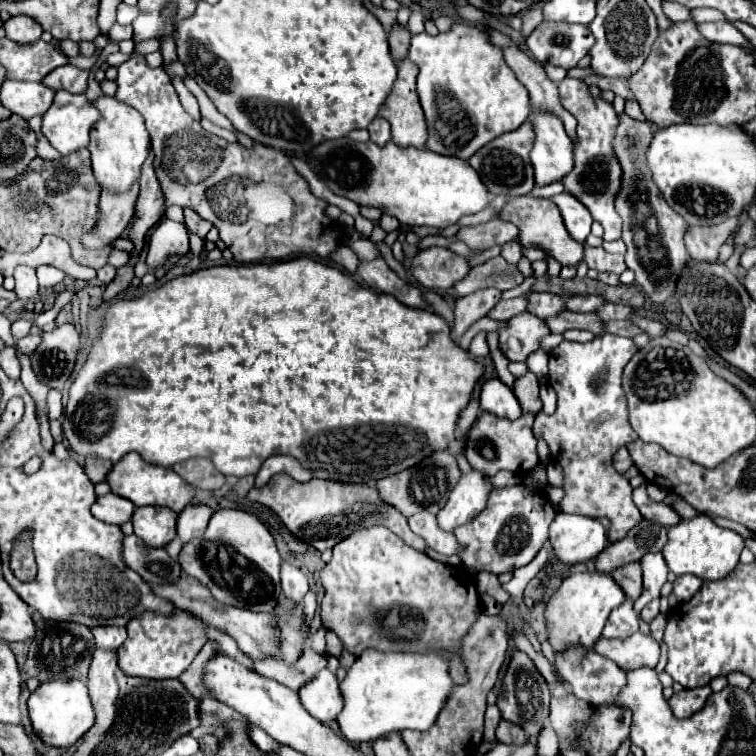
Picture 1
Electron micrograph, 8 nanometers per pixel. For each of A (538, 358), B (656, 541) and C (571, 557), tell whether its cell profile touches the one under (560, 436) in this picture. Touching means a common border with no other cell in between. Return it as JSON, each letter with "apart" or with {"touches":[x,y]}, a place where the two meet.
{"A":{"touches":[547,366]},"B":{"touches":[626,533]},"C":{"touches":[578,513]}}

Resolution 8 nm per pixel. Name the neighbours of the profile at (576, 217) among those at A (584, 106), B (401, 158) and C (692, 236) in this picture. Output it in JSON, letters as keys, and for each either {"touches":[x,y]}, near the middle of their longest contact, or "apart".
{"A":{"touches":[581,202]},"B":"apart","C":"apart"}

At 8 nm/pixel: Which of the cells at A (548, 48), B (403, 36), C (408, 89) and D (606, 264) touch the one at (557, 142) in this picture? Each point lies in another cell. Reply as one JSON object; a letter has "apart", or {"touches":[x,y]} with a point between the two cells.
{"A":"apart","B":"apart","C":"apart","D":"apart"}

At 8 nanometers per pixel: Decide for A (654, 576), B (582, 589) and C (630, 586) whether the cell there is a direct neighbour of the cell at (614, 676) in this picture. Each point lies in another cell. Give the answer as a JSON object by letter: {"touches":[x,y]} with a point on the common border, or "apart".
{"A":"apart","B":{"touches":[574,643]},"C":"apart"}

